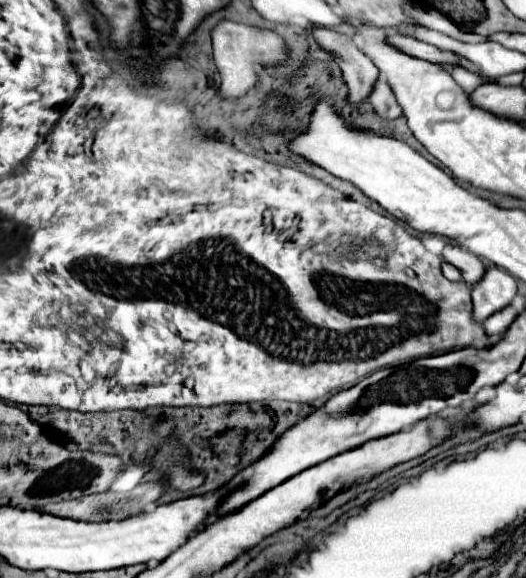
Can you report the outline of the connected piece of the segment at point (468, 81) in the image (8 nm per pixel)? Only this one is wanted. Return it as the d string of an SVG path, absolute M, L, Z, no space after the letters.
M450 66L450 74L454 76L454 80L466 90L466 92L472 92L472 90L476 90L478 86L482 86L482 84L492 84L492 82L496 82L494 78L482 78L482 76L478 76L476 72L470 72L470 70L466 70L466 68L460 68L460 66Z

